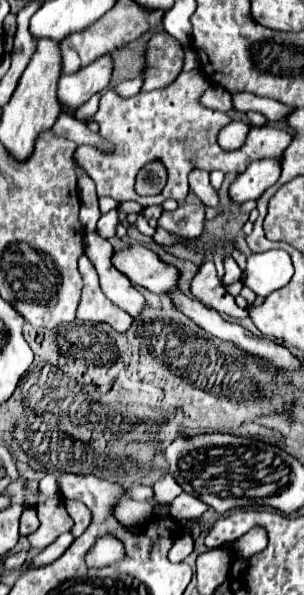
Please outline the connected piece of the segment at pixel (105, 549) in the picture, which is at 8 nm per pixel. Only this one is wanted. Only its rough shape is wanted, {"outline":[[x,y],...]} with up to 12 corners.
{"outline":[[103,534],[87,550],[85,564],[105,568],[121,562],[123,542]]}

